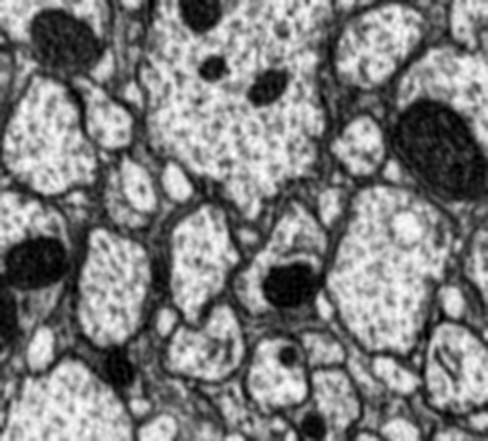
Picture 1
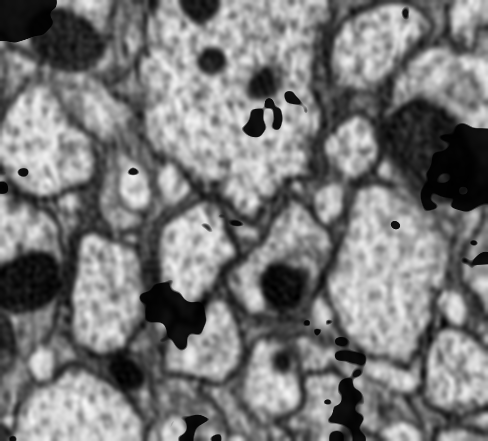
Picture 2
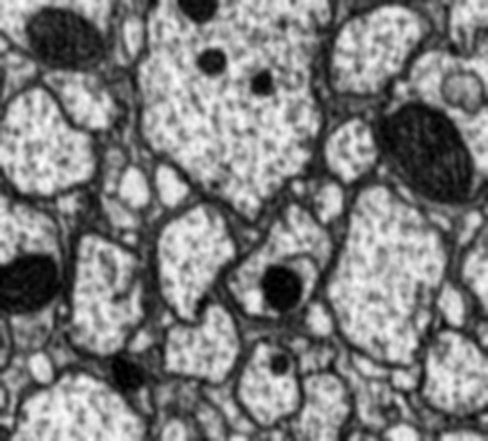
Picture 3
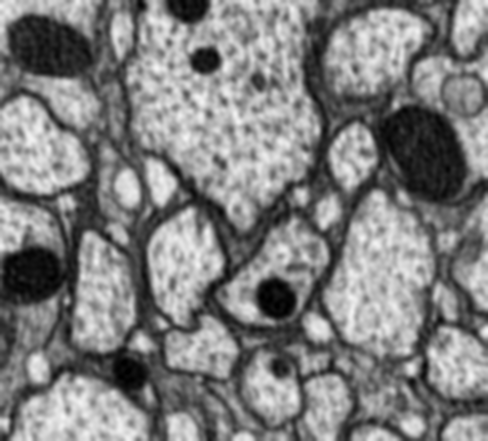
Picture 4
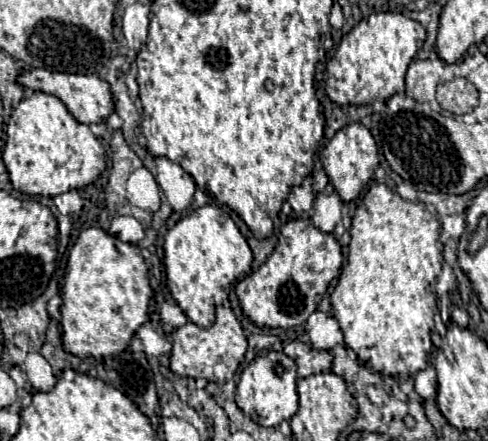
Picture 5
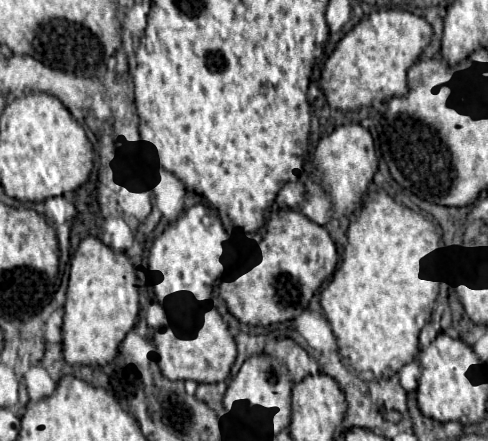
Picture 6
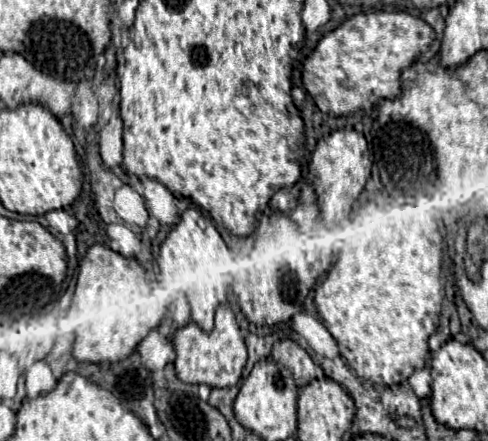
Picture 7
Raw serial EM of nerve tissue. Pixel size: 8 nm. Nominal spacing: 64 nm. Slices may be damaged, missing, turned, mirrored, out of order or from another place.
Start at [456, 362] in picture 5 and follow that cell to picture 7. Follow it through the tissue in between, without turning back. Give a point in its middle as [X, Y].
[466, 394]

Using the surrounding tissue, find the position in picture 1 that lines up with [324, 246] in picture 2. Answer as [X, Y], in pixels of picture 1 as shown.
[324, 247]

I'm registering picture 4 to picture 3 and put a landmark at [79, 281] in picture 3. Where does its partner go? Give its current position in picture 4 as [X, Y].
[82, 274]

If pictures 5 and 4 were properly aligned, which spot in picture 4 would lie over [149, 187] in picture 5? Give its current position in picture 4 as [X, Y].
[134, 187]

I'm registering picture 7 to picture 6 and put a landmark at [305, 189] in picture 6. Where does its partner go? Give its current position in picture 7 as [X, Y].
[300, 194]

